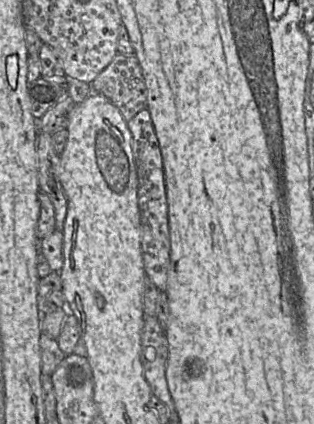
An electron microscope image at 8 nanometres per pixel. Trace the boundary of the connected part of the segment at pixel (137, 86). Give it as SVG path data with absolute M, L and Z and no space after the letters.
M118 53L93 80L91 90L115 105L127 122L147 109L147 87L135 55Z

